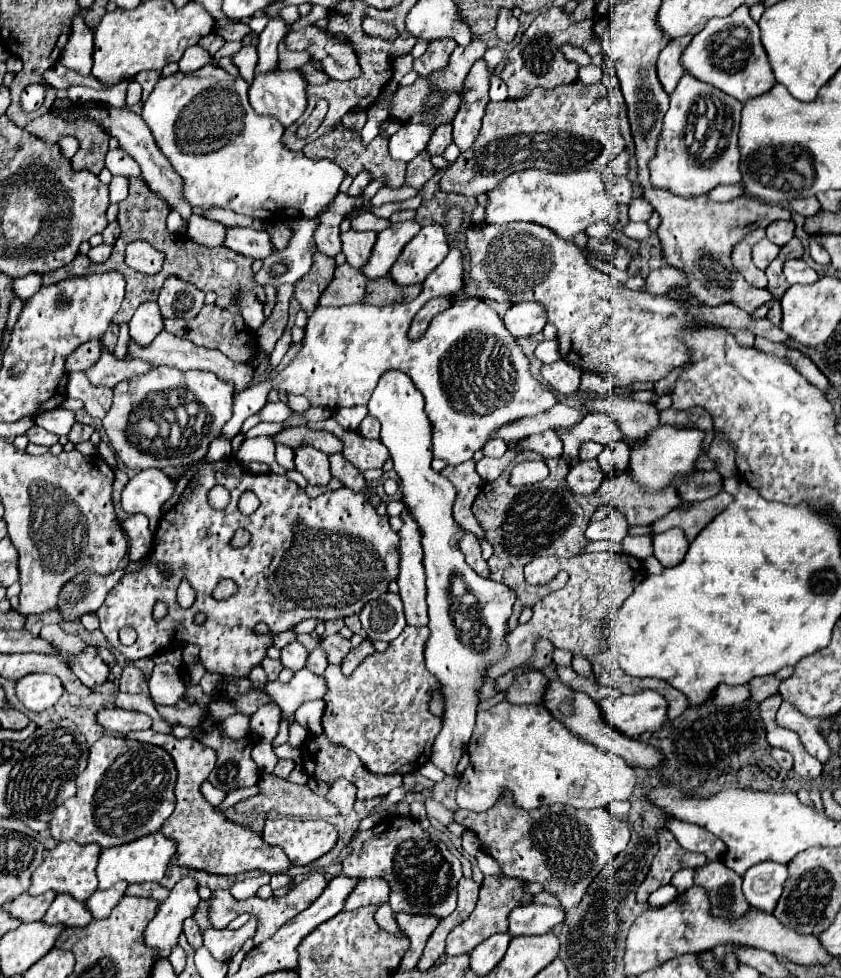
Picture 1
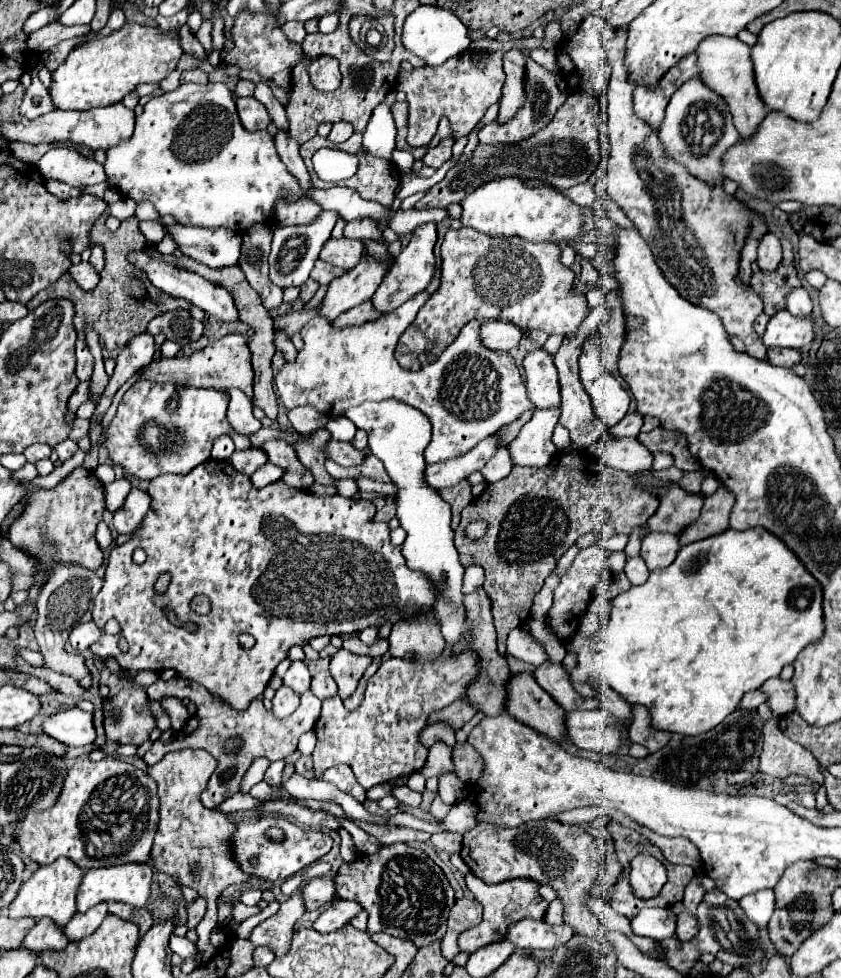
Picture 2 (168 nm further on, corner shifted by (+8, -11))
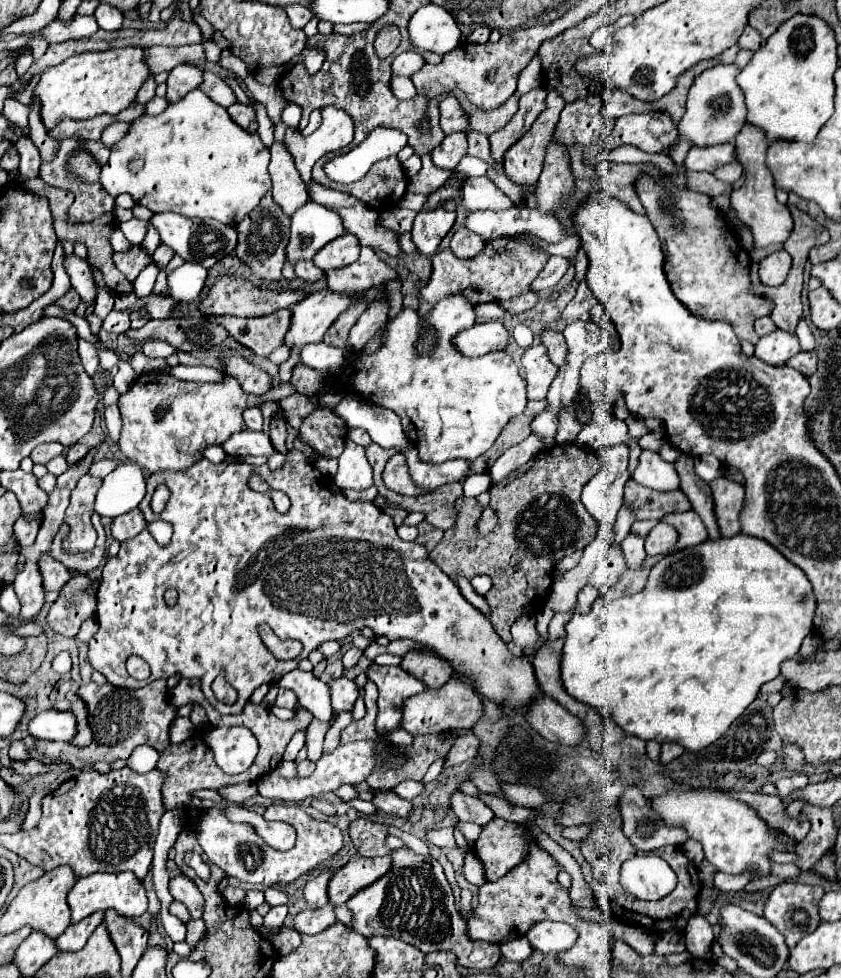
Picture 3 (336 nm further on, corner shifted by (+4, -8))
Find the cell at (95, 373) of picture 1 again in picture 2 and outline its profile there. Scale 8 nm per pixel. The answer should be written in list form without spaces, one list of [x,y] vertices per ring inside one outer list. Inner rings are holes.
[[[229,334],[219,338],[217,342],[205,346],[191,356],[181,356],[181,358],[161,358],[157,362],[151,362],[143,370],[143,378],[151,378],[155,382],[173,382],[181,386],[194,386],[196,388],[215,388],[215,390],[225,390],[225,388],[239,388],[247,396],[253,394],[253,368],[251,368],[251,352],[245,344],[245,338],[241,334]]]

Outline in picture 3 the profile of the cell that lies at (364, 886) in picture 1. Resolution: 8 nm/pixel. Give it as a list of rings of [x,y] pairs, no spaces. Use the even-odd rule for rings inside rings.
[[[333,903],[321,907],[321,909],[305,909],[295,917],[295,929],[299,933],[307,933],[307,935],[321,933],[335,923],[337,923],[337,917],[335,917],[335,905]]]

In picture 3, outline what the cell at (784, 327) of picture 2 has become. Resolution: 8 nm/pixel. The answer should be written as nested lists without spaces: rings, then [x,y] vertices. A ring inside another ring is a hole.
[[[775,329],[773,333],[761,337],[755,345],[755,355],[769,365],[783,365],[789,357],[797,355],[799,351],[801,345],[797,335],[783,329]]]

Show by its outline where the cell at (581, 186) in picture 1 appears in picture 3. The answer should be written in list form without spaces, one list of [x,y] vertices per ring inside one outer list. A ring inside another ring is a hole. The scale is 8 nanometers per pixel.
[[[469,177],[461,189],[459,203],[471,211],[505,211],[511,209],[511,199],[489,179],[489,177]]]

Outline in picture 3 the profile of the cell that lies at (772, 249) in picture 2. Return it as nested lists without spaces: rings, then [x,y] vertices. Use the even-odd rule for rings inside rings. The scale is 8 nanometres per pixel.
[[[779,249],[759,261],[759,277],[765,285],[781,285],[789,273],[791,257],[785,249]]]

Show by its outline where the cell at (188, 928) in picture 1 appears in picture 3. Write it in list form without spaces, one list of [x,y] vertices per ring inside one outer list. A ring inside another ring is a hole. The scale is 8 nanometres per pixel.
[[[173,901],[173,903],[171,903],[169,913],[171,913],[171,915],[175,915],[177,919],[181,919],[183,923],[189,923],[189,919],[191,919],[191,915],[189,915],[187,907],[185,907],[183,903],[179,903],[179,901]]]

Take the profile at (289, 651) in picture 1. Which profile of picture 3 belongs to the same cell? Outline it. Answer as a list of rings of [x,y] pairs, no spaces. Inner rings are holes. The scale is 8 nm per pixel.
[[[289,671],[277,685],[295,691],[299,705],[307,707],[321,723],[331,719],[333,707],[329,701],[329,687],[319,677],[315,677],[313,671]]]

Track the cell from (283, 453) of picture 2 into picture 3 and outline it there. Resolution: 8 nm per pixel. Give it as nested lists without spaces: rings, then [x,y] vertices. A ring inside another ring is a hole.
[[[249,429],[235,433],[229,441],[223,443],[223,449],[227,451],[227,455],[233,455],[233,457],[247,457],[247,455],[271,457],[271,455],[279,453],[267,433],[263,433],[263,431],[257,433],[257,431],[249,431]]]

